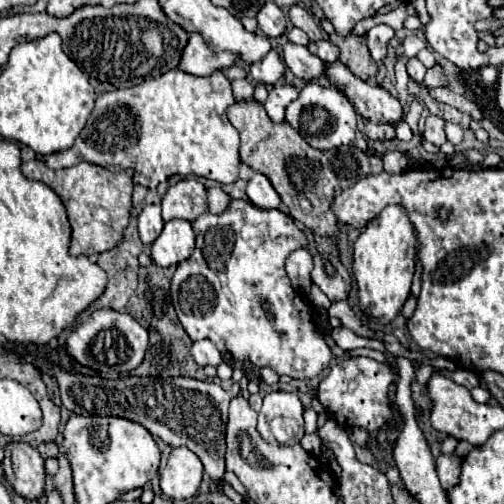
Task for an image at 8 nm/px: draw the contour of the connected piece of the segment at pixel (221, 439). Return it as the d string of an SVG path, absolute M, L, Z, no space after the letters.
M51 369L57 377L61 401L75 415L115 415L143 425L155 439L163 439L171 447L189 447L203 463L205 473L219 483L225 471L225 423L231 393L219 383L199 381L189 377L151 379L151 377L127 377L127 379L101 379L65 373Z

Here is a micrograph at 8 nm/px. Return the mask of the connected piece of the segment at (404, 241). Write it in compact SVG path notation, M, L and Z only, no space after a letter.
M389 205L377 215L365 231L355 241L355 255L353 255L353 275L357 281L357 299L359 305L365 307L365 313L375 319L385 319L385 323L391 323L403 309L409 293L411 293L411 279L415 273L415 229L401 205Z

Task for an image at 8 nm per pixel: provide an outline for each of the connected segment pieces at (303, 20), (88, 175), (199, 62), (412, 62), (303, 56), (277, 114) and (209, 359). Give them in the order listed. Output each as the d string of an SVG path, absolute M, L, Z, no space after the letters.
M293 5L293 7L289 9L289 19L291 19L291 23L293 23L295 27L303 29L303 31L309 35L311 41L319 41L319 39L321 39L321 27L313 21L313 17L311 17L303 7Z
M31 159L23 163L23 175L27 179L37 179L49 185L63 201L67 209L67 217L71 223L71 255L93 255L109 251L123 237L123 229L129 223L131 199L134 187L134 171L126 169L113 173L105 167L97 167L91 163L79 163L69 169L51 169L41 159Z
M191 33L179 67L191 75L211 75L217 69L227 69L235 65L237 59L239 55L231 51L223 51L223 53L211 51L211 47L207 47L205 39L199 33Z
M411 57L409 61L407 61L407 73L409 73L409 77L413 77L415 81L423 81L423 77L425 77L425 65L417 59L417 57Z
M287 43L283 47L283 59L285 59L285 65L301 79L315 79L315 77L321 77L323 71L325 71L325 63L311 55L307 51L307 47L303 45L295 45L295 43Z
M275 83L271 89L269 89L269 97L265 101L265 109L267 109L267 115L271 117L271 121L275 123L281 123L285 119L285 109L287 105L297 99L299 91L293 87L293 85L287 85L287 83Z
M209 339L195 341L193 343L193 349L191 349L191 355L193 355L193 359L195 359L195 363L199 367L207 367L207 365L217 367L223 361L221 359L221 353L217 351L217 347Z

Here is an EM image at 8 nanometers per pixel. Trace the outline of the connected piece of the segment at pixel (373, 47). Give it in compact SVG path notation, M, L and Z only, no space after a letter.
M375 25L373 29L367 31L369 53L377 63L381 63L387 57L387 45L389 45L389 39L393 37L395 37L395 31L389 25Z

